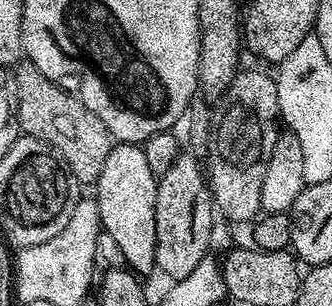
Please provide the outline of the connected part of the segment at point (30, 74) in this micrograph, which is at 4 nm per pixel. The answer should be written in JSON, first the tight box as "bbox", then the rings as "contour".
{"bbox":[16,60,115,183],"contour":[[[25,60],[16,67],[17,79],[17,125],[22,135],[38,138],[55,151],[68,173],[81,182],[96,183],[99,172],[103,172],[103,163],[113,151],[115,139],[109,133],[107,124],[95,116],[81,103],[76,93],[64,90],[64,85],[54,79],[43,76],[39,68]]]}

